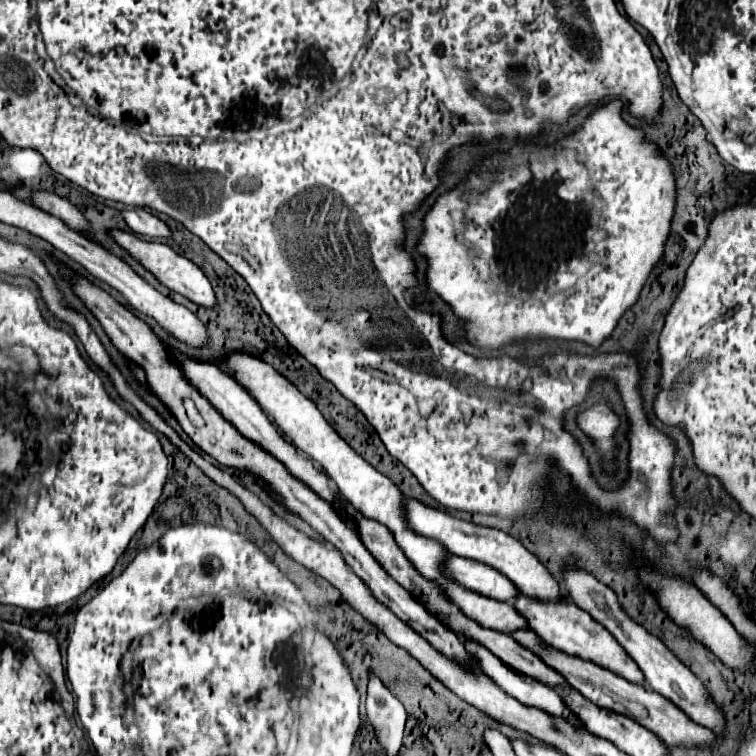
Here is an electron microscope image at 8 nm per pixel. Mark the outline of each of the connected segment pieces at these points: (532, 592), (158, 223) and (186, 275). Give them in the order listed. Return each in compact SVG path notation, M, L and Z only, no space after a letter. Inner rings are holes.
M416 500L406 502L406 514L408 514L408 522L410 522L414 532L442 542L456 556L472 558L472 560L478 560L478 562L484 562L484 564L496 568L498 572L506 574L524 596L530 596L534 600L544 600L544 602L564 598L560 594L558 582L552 578L548 568L532 552L528 552L514 536L510 536L502 530L496 530L496 528L476 526L472 522L460 520L460 518L448 514L446 510L430 508L430 506L424 506L422 502L416 502Z
M136 208L136 210L126 210L122 212L128 226L136 232L136 234L142 234L142 236L150 236L150 238L168 238L172 236L170 228L154 214L142 210L142 208Z
M110 230L108 236L122 248L126 250L136 262L140 262L148 272L154 274L154 278L170 288L172 292L178 292L182 296L186 296L188 300L204 306L204 308L216 308L216 300L212 296L212 286L208 284L208 278L204 276L204 272L200 272L200 268L196 268L196 264L192 264L188 258L176 254L168 244L160 244L160 242L144 242L140 238L136 238L134 234L130 232L124 232L124 230Z

